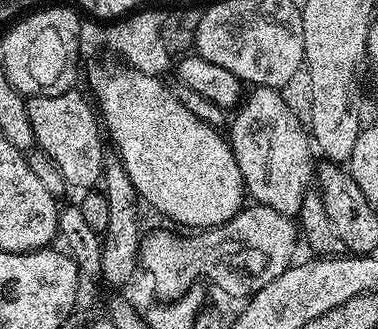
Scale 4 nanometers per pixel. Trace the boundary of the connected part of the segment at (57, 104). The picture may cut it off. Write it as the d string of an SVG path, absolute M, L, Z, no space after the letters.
M72 89L57 97L32 95L27 99L27 112L33 125L35 147L54 161L68 188L91 189L103 178L104 136L101 134L101 123L92 100L86 94L78 95L77 92L78 90Z

